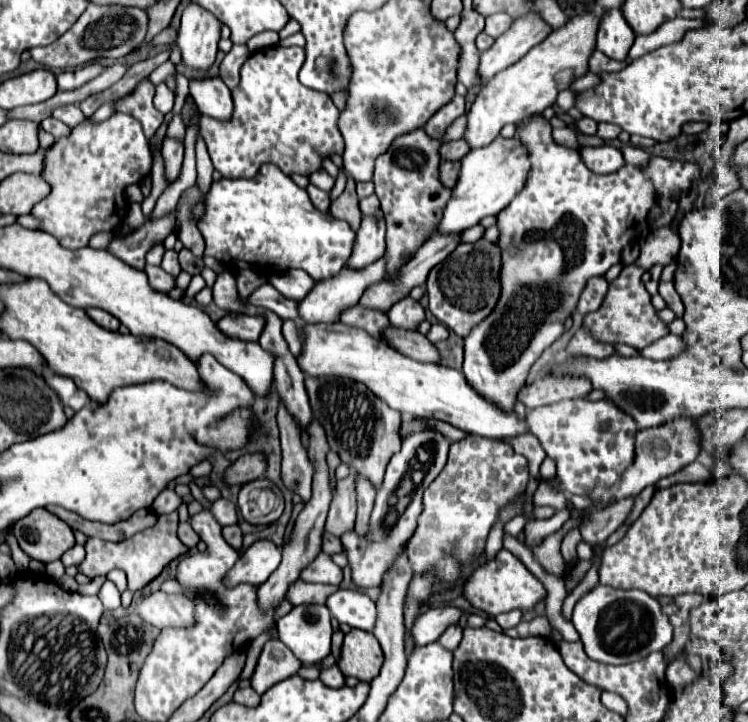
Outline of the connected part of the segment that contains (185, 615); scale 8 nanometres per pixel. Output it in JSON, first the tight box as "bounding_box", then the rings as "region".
{"bounding_box":[139,591,195,627],"region":[[[157,591],[143,597],[139,603],[139,615],[155,627],[193,627],[195,625],[195,605],[183,595],[169,595]]]}

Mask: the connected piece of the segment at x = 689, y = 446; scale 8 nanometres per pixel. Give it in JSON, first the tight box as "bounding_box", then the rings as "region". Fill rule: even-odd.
{"bounding_box":[611,417,701,501],"region":[[[677,417],[671,423],[665,423],[661,427],[641,429],[635,437],[635,461],[623,471],[623,477],[613,487],[611,499],[619,501],[625,497],[639,495],[647,485],[655,485],[659,479],[669,477],[679,469],[683,469],[685,465],[693,463],[699,451],[701,451],[699,429],[695,425],[695,419],[691,417]]]}

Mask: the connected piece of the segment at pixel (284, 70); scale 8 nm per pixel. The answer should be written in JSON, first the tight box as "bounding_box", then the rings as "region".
{"bounding_box":[201,45,343,177],"region":[[[273,45],[267,49],[259,49],[249,55],[249,59],[241,67],[241,81],[233,89],[233,115],[229,121],[221,121],[209,115],[201,117],[201,135],[207,143],[213,167],[223,177],[253,177],[259,171],[259,165],[273,163],[277,165],[285,175],[305,175],[309,177],[313,171],[321,169],[323,159],[331,155],[343,153],[343,137],[337,129],[339,109],[333,105],[331,97],[327,93],[311,91],[309,87],[303,87],[299,83],[299,69],[305,61],[305,49],[303,47],[283,47]]]}

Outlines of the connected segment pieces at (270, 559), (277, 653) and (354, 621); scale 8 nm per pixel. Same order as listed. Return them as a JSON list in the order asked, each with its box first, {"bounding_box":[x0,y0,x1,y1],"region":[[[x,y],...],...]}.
[{"bounding_box":[223,541,281,587],"region":[[[257,541],[239,557],[235,567],[225,575],[223,585],[235,587],[239,583],[247,583],[259,587],[279,567],[279,563],[281,549],[275,547],[271,541]]]},{"bounding_box":[251,639,303,695],"region":[[[271,639],[261,651],[251,685],[259,695],[263,695],[271,685],[295,675],[301,665],[303,663],[279,639]]]},{"bounding_box":[327,589,377,631],"region":[[[339,589],[335,595],[327,599],[327,607],[339,623],[347,623],[349,627],[363,631],[371,631],[375,627],[377,619],[375,603],[363,591]]]}]

